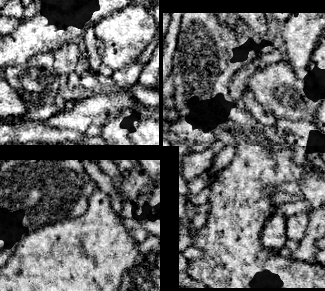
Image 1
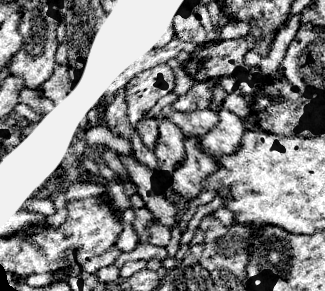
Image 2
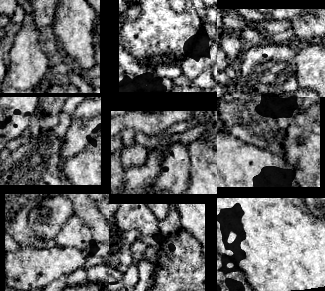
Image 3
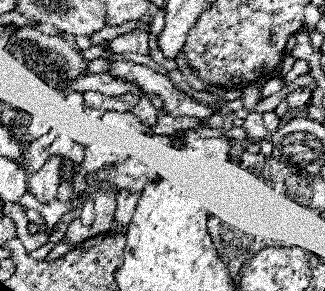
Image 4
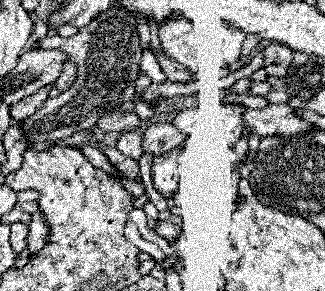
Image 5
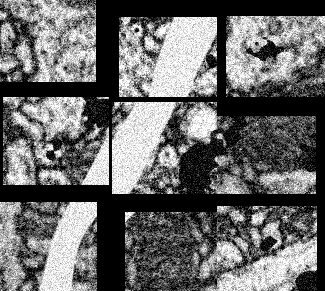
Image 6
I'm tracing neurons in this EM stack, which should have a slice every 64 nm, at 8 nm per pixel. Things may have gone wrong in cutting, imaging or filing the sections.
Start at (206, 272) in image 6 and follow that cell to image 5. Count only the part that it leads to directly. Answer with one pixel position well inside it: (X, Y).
(175, 74)

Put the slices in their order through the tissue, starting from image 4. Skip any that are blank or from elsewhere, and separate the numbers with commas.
4, 3, 2, 1, 5, 6

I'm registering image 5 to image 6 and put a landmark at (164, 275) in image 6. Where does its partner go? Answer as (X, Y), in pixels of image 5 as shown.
(112, 42)

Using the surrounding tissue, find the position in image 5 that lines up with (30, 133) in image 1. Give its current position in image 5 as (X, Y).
(305, 133)

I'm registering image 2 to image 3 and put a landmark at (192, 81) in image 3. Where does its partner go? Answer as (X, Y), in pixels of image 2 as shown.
(150, 213)

